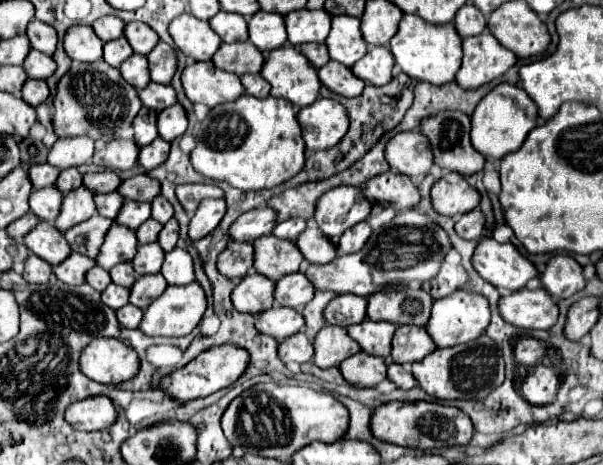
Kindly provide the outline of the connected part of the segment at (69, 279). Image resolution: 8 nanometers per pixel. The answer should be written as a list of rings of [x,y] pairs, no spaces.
[[[70,253],[70,257],[64,259],[64,263],[54,267],[54,275],[60,281],[64,281],[66,285],[80,285],[80,283],[86,281],[84,279],[86,271],[92,269],[94,265],[96,265],[94,259],[88,259],[88,257],[80,255],[80,253]]]

